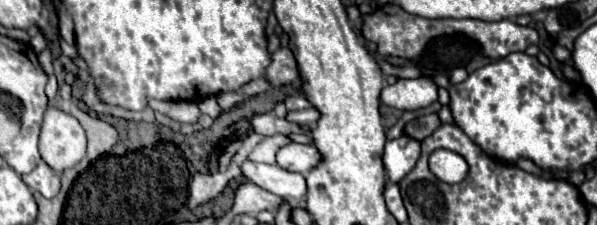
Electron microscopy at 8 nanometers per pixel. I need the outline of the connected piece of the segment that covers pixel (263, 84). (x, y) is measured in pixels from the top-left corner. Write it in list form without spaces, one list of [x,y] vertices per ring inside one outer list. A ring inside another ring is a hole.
[[[260,78],[260,80],[252,80],[250,84],[246,84],[246,86],[244,86],[244,92],[250,94],[250,96],[254,96],[254,94],[262,94],[262,92],[266,92],[268,88],[270,88],[270,82],[264,80],[264,78]]]

